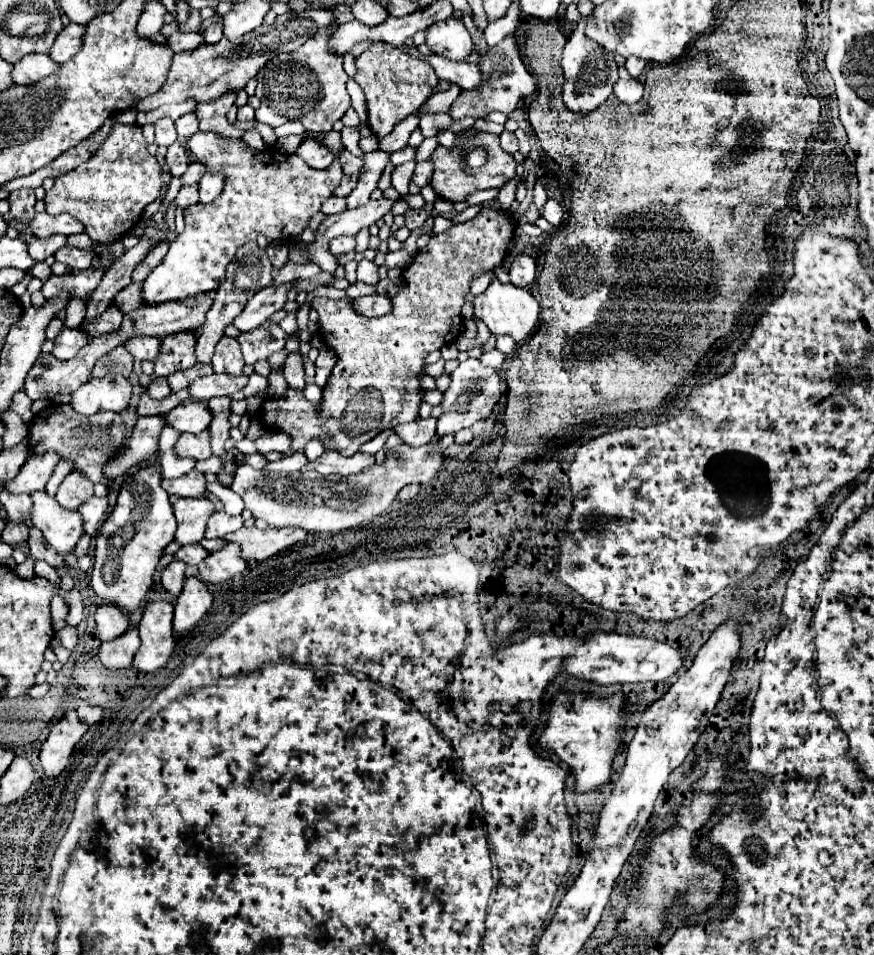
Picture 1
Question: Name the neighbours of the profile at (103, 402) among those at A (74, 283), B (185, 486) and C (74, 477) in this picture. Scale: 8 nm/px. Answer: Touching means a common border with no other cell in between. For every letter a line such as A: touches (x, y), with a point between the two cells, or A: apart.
A: apart
B: apart
C: apart

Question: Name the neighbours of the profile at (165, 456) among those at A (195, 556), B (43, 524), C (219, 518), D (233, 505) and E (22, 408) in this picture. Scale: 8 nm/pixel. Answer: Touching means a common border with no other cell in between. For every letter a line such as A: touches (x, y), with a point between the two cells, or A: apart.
A: apart
B: apart
C: apart
D: apart
E: apart

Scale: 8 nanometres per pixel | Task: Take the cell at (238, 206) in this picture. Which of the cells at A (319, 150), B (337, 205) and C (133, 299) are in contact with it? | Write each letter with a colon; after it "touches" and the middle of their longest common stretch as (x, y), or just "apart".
A: touches (313, 167)
B: touches (324, 202)
C: touches (140, 294)

